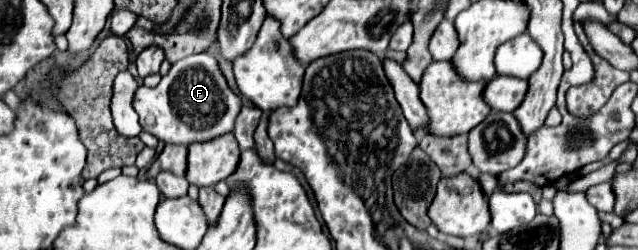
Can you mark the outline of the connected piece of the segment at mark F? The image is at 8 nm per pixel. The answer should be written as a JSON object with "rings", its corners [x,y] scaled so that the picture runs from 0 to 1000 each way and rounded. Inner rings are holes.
{"rings":[[[303,216],[303,224],[293,224],[281,248],[274,248],[268,264],[265,296],[255,304],[252,328],[243,352],[218,344],[215,368],[212,368],[208,432],[218,456],[218,488],[221,488],[227,528],[237,528],[240,544],[246,544],[255,568],[290,576],[293,584],[293,576],[303,576],[303,568],[324,568],[324,560],[334,560],[334,552],[343,552],[343,544],[362,528],[368,464],[378,440],[378,392],[359,360],[350,296],[340,272],[340,240],[334,224]]]}

